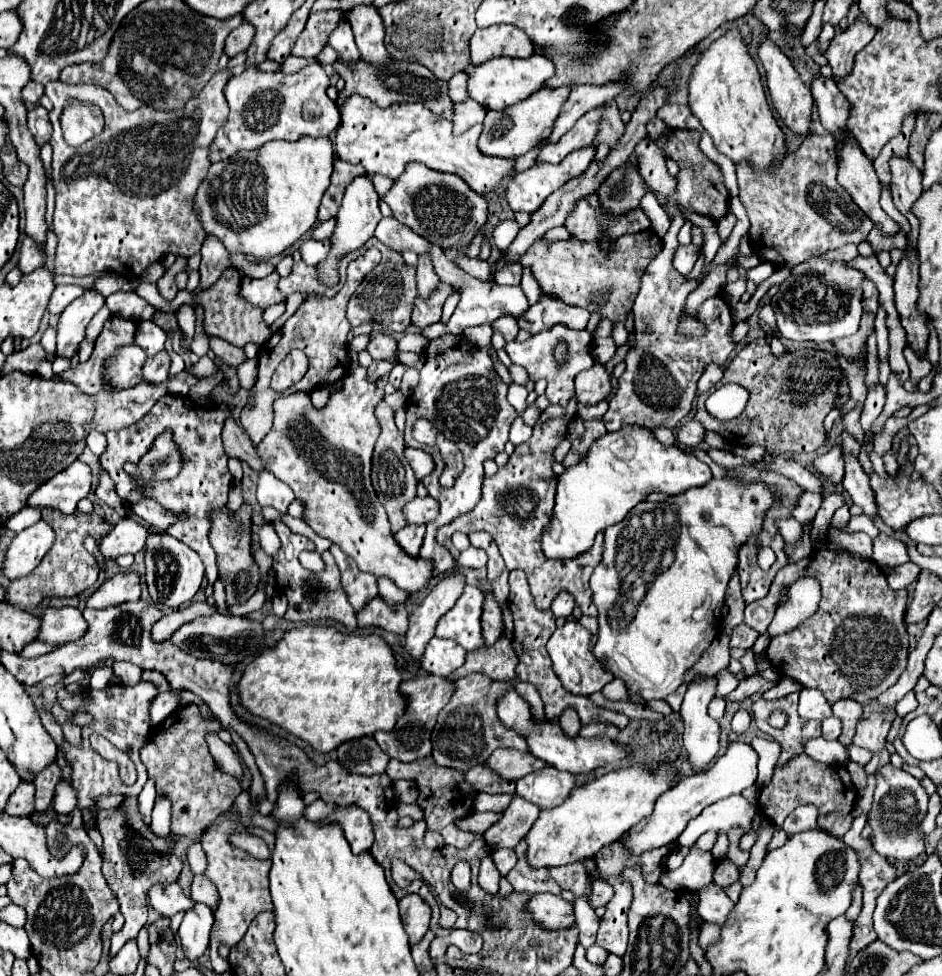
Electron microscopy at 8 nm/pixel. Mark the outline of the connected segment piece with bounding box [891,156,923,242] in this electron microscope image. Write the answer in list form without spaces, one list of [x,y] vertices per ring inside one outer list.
[[[895,156],[891,160],[891,194],[893,194],[893,202],[895,202],[897,210],[901,214],[905,214],[905,218],[909,220],[909,224],[911,224],[909,240],[915,242],[919,222],[911,214],[911,206],[923,194],[923,188],[921,188],[921,170],[915,168],[907,156],[905,158]]]

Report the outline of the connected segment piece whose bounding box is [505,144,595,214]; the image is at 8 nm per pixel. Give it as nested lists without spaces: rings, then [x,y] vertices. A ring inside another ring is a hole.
[[[591,144],[591,146],[587,146],[587,148],[581,148],[581,150],[577,150],[577,152],[571,152],[561,164],[535,164],[535,166],[531,166],[529,170],[513,176],[513,178],[509,180],[509,184],[507,184],[507,190],[505,190],[505,200],[507,200],[509,208],[511,208],[513,212],[521,212],[521,210],[523,210],[523,212],[533,214],[533,212],[545,202],[545,198],[547,198],[549,194],[553,194],[557,188],[561,188],[567,180],[583,174],[585,168],[589,166],[589,162],[593,160],[593,156],[595,156],[595,146]]]

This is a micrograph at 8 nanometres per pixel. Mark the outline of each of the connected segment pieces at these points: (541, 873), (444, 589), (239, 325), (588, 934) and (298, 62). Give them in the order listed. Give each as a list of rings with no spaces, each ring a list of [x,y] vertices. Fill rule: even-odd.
[[[521,840],[515,848],[517,852],[517,866],[507,874],[507,880],[511,882],[511,886],[517,892],[529,892],[529,894],[541,894],[541,892],[551,892],[551,894],[559,894],[561,888],[559,884],[549,876],[549,872],[545,868],[541,870],[533,870],[527,860],[525,860],[525,840]]]
[[[457,572],[443,578],[431,588],[425,600],[409,614],[409,630],[405,634],[405,648],[409,656],[417,662],[423,658],[425,646],[435,636],[435,626],[443,614],[447,614],[457,598],[461,596],[465,578]]]
[[[233,268],[225,270],[225,272],[221,274],[221,280],[217,280],[217,284],[213,284],[213,286],[209,288],[209,292],[198,292],[196,295],[194,295],[194,291],[198,286],[198,271],[190,271],[188,276],[188,288],[179,291],[175,299],[170,302],[166,302],[158,293],[158,288],[155,283],[147,282],[142,278],[135,292],[157,311],[164,311],[164,305],[167,305],[166,310],[175,313],[182,304],[203,304],[203,306],[205,306],[205,332],[207,332],[207,336],[223,338],[223,340],[227,340],[227,342],[233,344],[233,346],[243,348],[247,342],[253,342],[253,344],[259,344],[259,346],[261,346],[261,344],[265,344],[265,340],[269,340],[271,330],[265,326],[265,322],[263,322],[263,318],[261,318],[261,316],[263,316],[263,310],[257,308],[257,306],[251,306],[249,302],[245,302],[245,300],[239,298],[241,278],[239,278],[239,274],[237,274]]]
[[[577,898],[575,900],[575,926],[581,930],[579,934],[579,944],[583,948],[589,948],[595,944],[595,936],[599,930],[599,918],[595,914],[595,910],[585,902],[585,898]]]
[[[290,55],[282,64],[281,72],[284,74],[293,74],[300,71],[309,63],[317,62],[316,58],[301,58]]]

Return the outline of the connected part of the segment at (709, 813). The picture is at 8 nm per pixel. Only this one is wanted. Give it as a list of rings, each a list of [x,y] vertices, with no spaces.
[[[741,794],[719,800],[705,808],[693,822],[689,822],[685,832],[679,836],[677,844],[691,848],[697,842],[697,838],[707,830],[715,830],[721,834],[733,826],[741,826],[745,832],[749,832],[755,812],[757,810]]]

